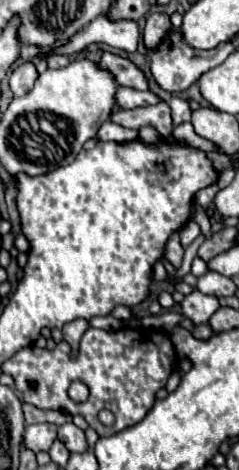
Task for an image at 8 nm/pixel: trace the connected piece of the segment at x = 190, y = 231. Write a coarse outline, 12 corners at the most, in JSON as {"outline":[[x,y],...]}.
{"outline":[[196,221],[180,231],[180,241],[188,247],[198,235],[200,227]]}

